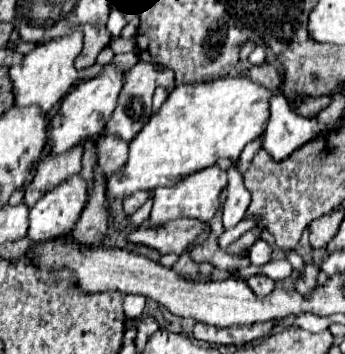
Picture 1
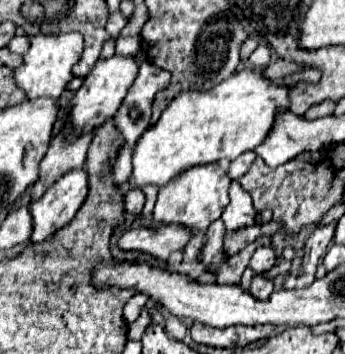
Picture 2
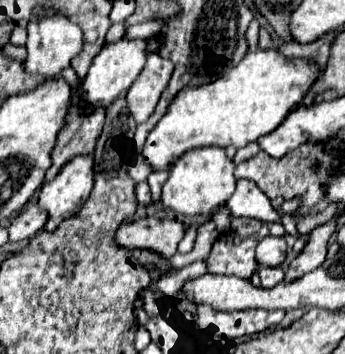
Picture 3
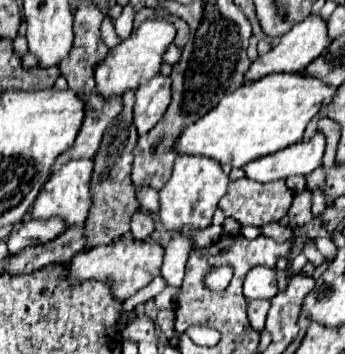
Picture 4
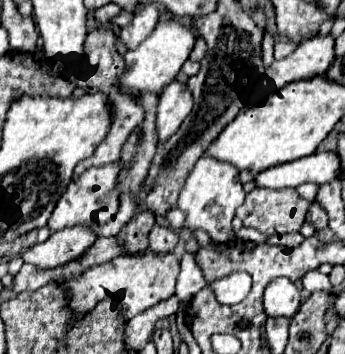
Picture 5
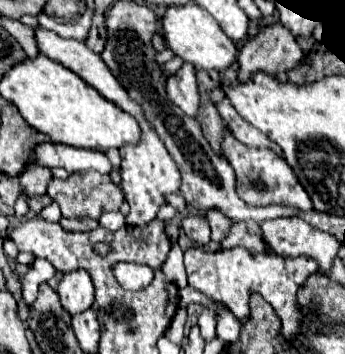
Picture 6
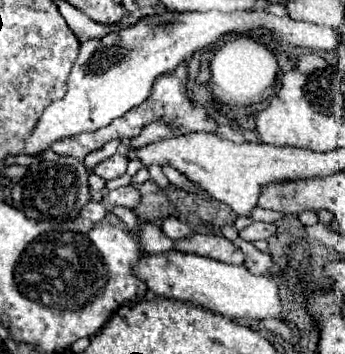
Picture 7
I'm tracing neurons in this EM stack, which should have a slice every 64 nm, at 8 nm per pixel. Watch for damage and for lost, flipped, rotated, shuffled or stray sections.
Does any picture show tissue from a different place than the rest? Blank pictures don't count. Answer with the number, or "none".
7

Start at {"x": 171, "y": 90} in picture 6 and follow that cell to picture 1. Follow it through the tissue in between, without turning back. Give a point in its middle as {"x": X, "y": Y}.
{"x": 134, "y": 112}

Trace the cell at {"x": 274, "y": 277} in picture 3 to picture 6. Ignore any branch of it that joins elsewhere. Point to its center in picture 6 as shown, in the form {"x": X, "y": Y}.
{"x": 86, "y": 329}

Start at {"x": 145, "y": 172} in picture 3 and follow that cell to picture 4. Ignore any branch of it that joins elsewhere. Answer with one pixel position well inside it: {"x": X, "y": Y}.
{"x": 149, "y": 199}

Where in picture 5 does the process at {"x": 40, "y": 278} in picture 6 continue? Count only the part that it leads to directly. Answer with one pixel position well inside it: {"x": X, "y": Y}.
{"x": 314, "y": 282}

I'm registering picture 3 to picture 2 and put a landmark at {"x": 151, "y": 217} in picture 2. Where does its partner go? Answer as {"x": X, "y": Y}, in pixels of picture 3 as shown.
{"x": 158, "y": 205}

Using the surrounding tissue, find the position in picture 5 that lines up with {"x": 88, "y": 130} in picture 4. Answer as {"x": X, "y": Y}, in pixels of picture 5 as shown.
{"x": 105, "y": 141}

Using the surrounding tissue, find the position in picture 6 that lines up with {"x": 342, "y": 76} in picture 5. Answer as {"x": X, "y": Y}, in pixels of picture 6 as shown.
{"x": 19, "y": 60}

